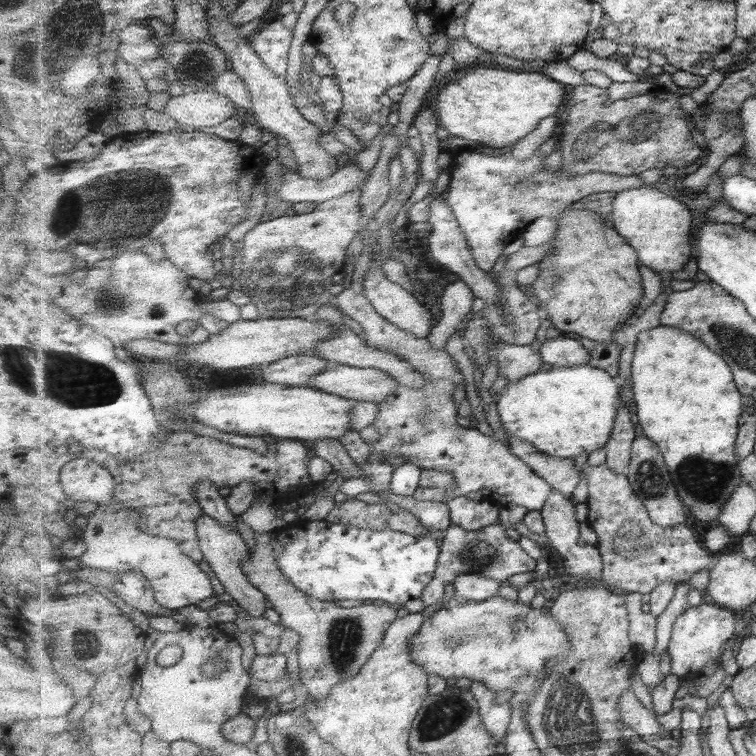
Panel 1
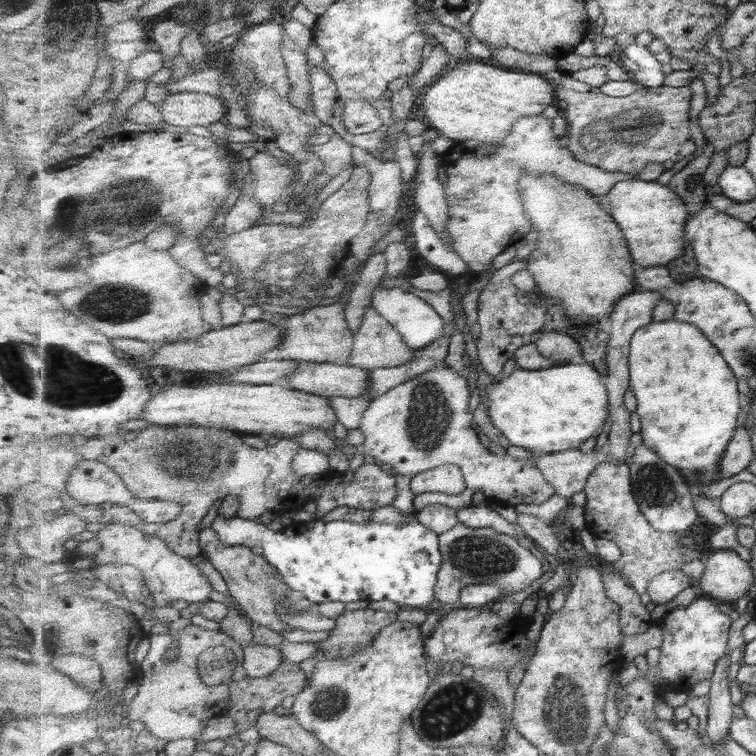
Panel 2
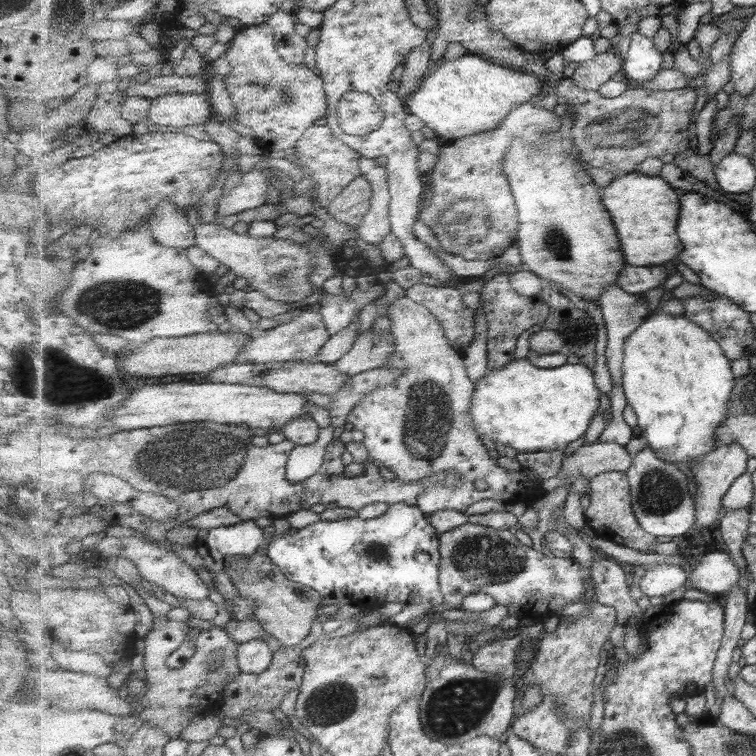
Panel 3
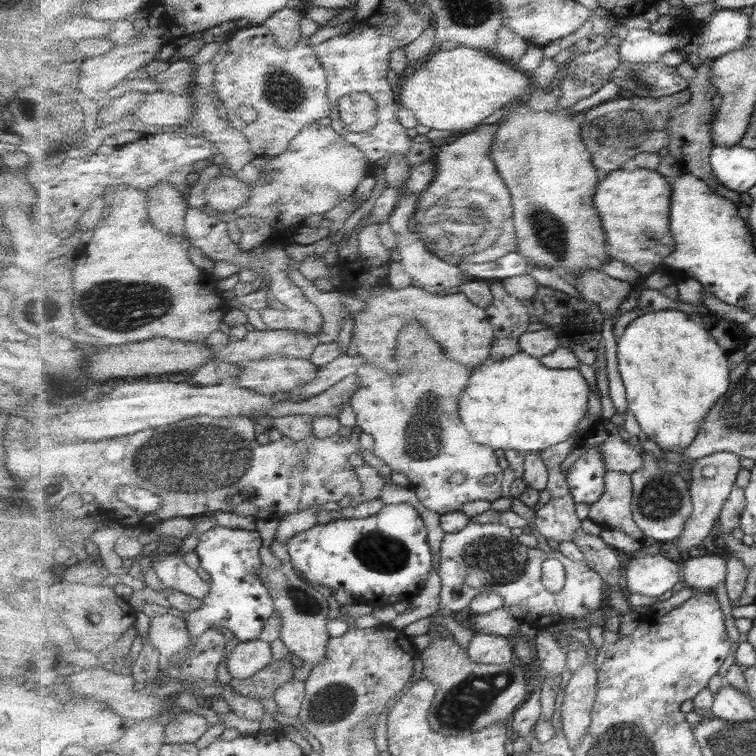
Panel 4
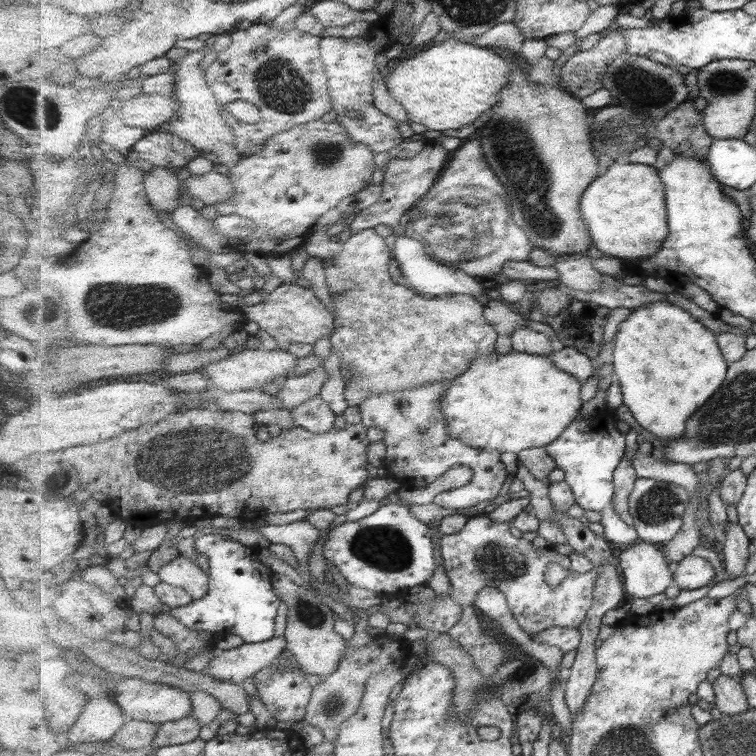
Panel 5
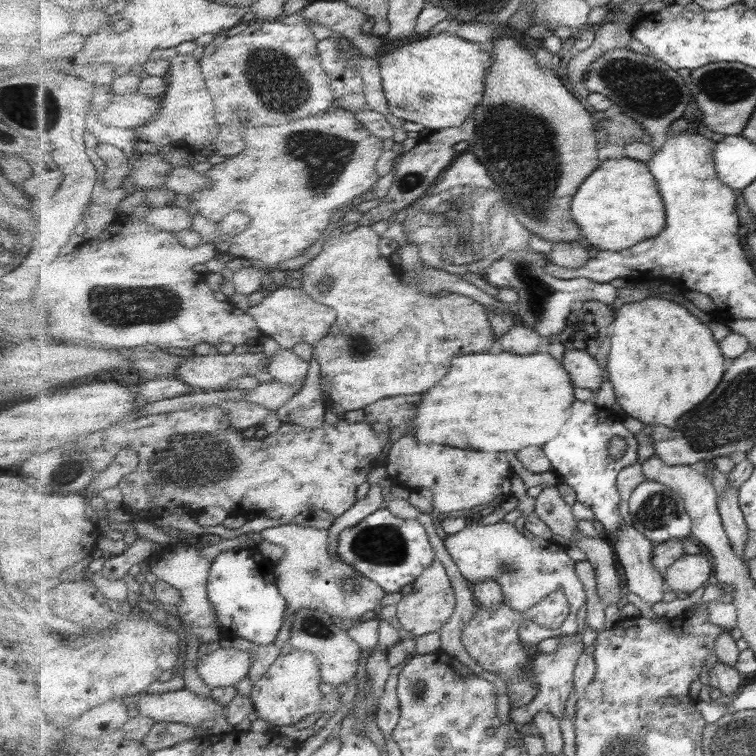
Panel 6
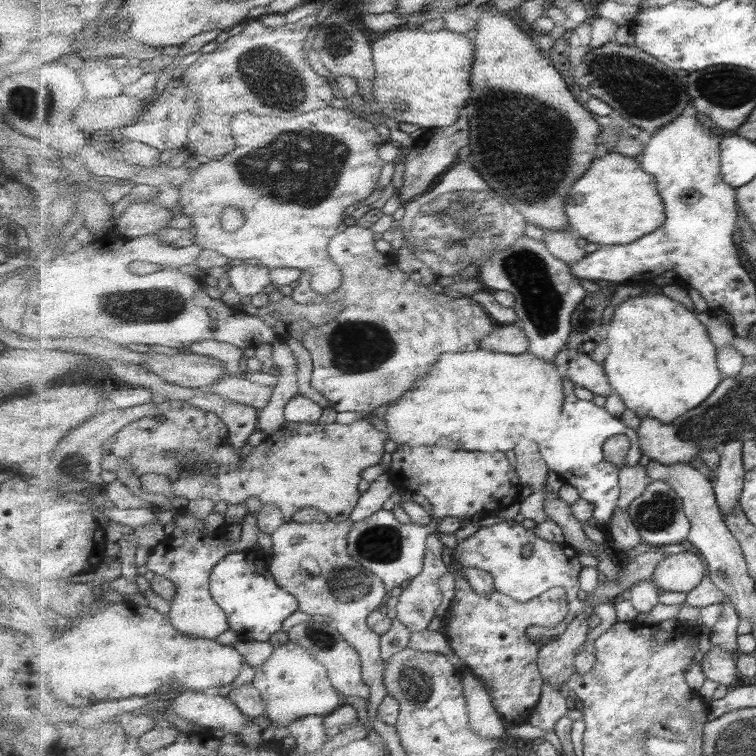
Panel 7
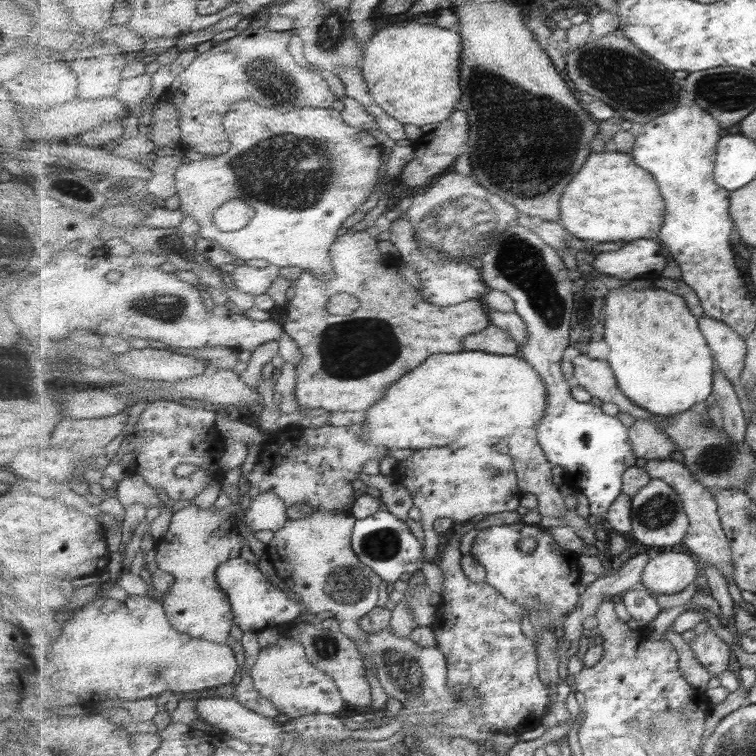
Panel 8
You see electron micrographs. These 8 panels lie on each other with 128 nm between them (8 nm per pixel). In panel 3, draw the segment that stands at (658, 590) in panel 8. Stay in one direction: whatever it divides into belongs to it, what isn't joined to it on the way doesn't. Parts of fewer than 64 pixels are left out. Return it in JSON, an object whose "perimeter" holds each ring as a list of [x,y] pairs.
{"perimeter":[[[715,550],[706,553],[691,571],[688,587],[710,595],[729,594],[733,585],[738,585],[739,578],[741,572],[733,556]]]}

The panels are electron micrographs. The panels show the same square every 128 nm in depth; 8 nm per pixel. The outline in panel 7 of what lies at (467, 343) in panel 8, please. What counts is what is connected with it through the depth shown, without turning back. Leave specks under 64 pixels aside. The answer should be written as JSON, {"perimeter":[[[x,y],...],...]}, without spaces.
{"perimeter":[[[498,325],[489,337],[480,342],[480,349],[504,354],[526,354],[529,348],[527,334],[517,325]]]}

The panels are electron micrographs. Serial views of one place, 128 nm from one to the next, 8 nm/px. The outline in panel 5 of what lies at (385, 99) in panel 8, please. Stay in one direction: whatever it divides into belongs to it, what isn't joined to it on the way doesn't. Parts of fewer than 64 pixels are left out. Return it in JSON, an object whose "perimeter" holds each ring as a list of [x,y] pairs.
{"perimeter":[[[455,36],[435,44],[429,48],[407,56],[396,67],[386,70],[386,85],[391,94],[409,112],[409,118],[413,123],[424,125],[428,130],[447,132],[458,130],[475,122],[483,112],[491,110],[501,100],[501,92],[505,85],[509,85],[510,58],[501,51],[493,48],[481,47],[473,43],[466,43]]]}

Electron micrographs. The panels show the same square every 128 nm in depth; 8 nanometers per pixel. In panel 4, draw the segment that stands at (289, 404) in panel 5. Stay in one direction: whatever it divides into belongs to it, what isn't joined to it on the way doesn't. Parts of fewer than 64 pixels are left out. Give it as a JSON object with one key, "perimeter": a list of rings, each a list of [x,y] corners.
{"perimeter":[[[359,354],[355,357],[342,355],[339,359],[327,364],[327,366],[319,368],[317,380],[297,388],[296,391],[293,391],[293,394],[303,401],[310,400],[326,392],[335,384],[342,382],[345,378],[355,375],[356,370],[360,370],[363,366],[367,365],[365,365]]]}

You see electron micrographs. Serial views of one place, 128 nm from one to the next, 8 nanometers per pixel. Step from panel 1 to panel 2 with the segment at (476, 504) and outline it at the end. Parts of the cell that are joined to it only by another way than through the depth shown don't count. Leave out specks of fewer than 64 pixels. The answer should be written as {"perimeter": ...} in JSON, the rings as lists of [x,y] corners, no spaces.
{"perimeter":[[[471,505],[469,508],[459,508],[457,509],[457,516],[459,517],[459,522],[474,529],[493,528],[497,532],[508,534],[515,538],[518,536],[527,536],[527,532],[525,532],[524,528],[518,522],[513,523],[513,521],[503,518],[499,512],[491,510],[491,507],[486,505]]]}

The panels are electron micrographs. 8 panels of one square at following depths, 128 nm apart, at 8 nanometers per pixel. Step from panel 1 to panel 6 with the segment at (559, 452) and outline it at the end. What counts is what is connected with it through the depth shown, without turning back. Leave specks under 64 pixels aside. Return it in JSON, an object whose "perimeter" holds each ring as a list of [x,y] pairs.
{"perimeter":[[[504,351],[500,354],[463,354],[452,359],[445,382],[439,382],[437,388],[423,394],[422,402],[416,407],[417,416],[399,427],[406,428],[418,442],[425,444],[435,442],[463,450],[517,453],[527,446],[542,447],[557,437],[569,420],[575,401],[572,376],[551,354],[519,355]]]}

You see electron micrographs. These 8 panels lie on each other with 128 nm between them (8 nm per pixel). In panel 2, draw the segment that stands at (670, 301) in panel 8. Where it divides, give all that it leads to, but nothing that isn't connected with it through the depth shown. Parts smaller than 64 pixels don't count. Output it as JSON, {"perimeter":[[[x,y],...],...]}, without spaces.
{"perimeter":[[[677,320],[662,322],[651,321],[647,327],[643,326],[639,328],[631,341],[628,360],[630,363],[630,387],[636,400],[639,400],[635,412],[640,416],[641,429],[639,433],[642,435],[643,443],[652,447],[664,462],[667,462],[670,466],[677,467],[683,477],[689,482],[693,494],[698,495],[701,493],[701,485],[709,485],[713,483],[713,481],[721,479],[720,463],[723,462],[725,449],[728,448],[729,442],[733,440],[733,435],[740,425],[741,414],[743,414],[741,408],[743,408],[743,406],[740,400],[742,394],[739,394],[739,388],[737,388],[737,375],[734,374],[732,367],[725,361],[725,358],[721,356],[717,346],[714,346],[713,342],[711,342],[697,326]]]}

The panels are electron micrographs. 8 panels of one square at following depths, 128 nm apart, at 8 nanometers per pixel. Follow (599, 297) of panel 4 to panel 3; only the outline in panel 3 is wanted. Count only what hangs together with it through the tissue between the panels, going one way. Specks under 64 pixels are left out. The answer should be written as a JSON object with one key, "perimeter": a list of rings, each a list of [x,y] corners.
{"perimeter":[[[617,283],[609,285],[599,300],[600,311],[608,332],[608,364],[615,386],[622,386],[625,341],[649,318],[644,295],[636,297]]]}

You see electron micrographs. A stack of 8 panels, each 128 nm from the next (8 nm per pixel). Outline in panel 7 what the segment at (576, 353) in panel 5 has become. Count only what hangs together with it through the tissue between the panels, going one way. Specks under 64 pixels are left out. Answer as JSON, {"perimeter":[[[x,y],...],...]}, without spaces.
{"perimeter":[[[577,354],[569,360],[568,366],[567,377],[573,380],[576,386],[587,388],[596,396],[609,398],[616,394],[604,366],[595,362],[589,354]]]}

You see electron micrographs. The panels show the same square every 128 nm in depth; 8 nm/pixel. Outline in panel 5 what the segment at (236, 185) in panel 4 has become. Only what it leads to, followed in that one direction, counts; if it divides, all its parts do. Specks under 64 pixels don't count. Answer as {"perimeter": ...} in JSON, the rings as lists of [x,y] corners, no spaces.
{"perimeter":[[[212,170],[202,175],[190,175],[181,181],[181,186],[187,189],[185,194],[202,200],[205,205],[212,206],[233,197],[235,193],[235,186],[231,178]]]}

